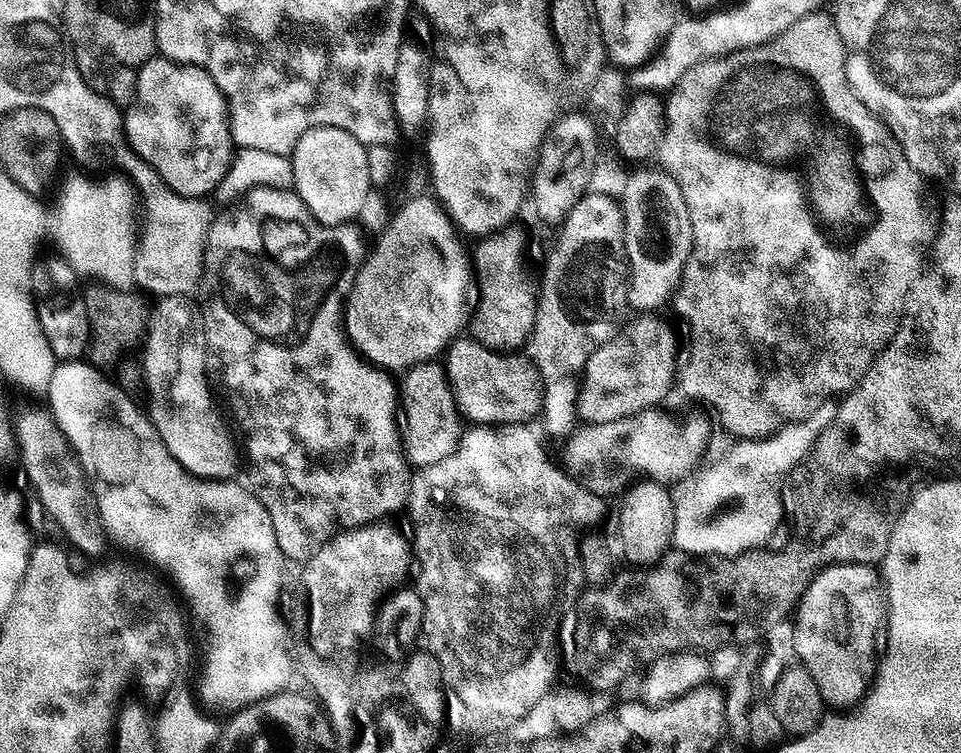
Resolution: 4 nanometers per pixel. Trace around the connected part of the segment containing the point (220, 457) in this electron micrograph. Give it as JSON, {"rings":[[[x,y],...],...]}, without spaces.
{"rings":[[[166,296],[155,301],[156,309],[151,309],[150,315],[146,320],[146,335],[143,337],[144,356],[142,355],[142,365],[144,371],[144,388],[146,395],[148,394],[148,404],[146,403],[146,411],[152,418],[152,425],[158,430],[158,434],[162,438],[162,442],[166,446],[166,450],[170,450],[170,454],[174,454],[174,458],[178,458],[178,462],[182,462],[182,466],[186,470],[190,470],[196,476],[202,476],[206,480],[232,480],[235,477],[236,467],[240,464],[240,456],[236,453],[236,444],[232,441],[232,432],[228,429],[228,424],[224,421],[222,413],[216,409],[216,400],[212,397],[212,388],[208,385],[208,360],[210,364],[210,349],[204,339],[204,330],[202,327],[201,317],[194,309],[188,305],[189,301],[183,296]]]}

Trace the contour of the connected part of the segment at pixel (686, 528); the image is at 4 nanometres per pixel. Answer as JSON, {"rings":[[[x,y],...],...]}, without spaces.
{"rings":[[[835,399],[822,402],[822,406],[818,406],[818,410],[814,410],[814,414],[810,414],[805,420],[793,420],[791,424],[785,424],[783,428],[777,428],[770,436],[765,436],[759,440],[740,440],[728,452],[725,460],[720,460],[717,464],[712,464],[681,496],[675,501],[676,509],[674,510],[674,528],[671,543],[675,545],[679,551],[691,552],[697,558],[727,558],[737,556],[743,552],[749,552],[751,548],[763,548],[768,543],[770,534],[774,534],[774,530],[785,519],[784,504],[780,500],[780,490],[784,487],[784,481],[788,479],[788,473],[794,471],[799,464],[804,461],[805,456],[814,446],[814,442],[818,438],[818,434],[822,434],[822,430],[826,430],[826,426],[830,426],[830,422],[834,422],[834,414],[838,414],[838,403]]]}

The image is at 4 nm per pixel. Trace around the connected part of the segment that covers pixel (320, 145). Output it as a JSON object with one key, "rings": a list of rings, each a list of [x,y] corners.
{"rings":[[[311,128],[302,134],[302,138],[298,138],[290,159],[294,170],[292,188],[319,224],[346,224],[357,219],[355,216],[363,210],[368,200],[368,191],[373,191],[374,186],[366,166],[366,146],[358,142],[354,134],[337,128]]]}

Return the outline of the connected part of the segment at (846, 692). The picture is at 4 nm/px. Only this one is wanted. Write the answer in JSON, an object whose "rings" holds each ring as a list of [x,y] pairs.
{"rings":[[[832,564],[822,568],[796,605],[792,644],[799,663],[818,682],[822,698],[832,706],[850,706],[868,691],[878,663],[878,637],[886,624],[886,593],[882,576],[870,564]]]}

